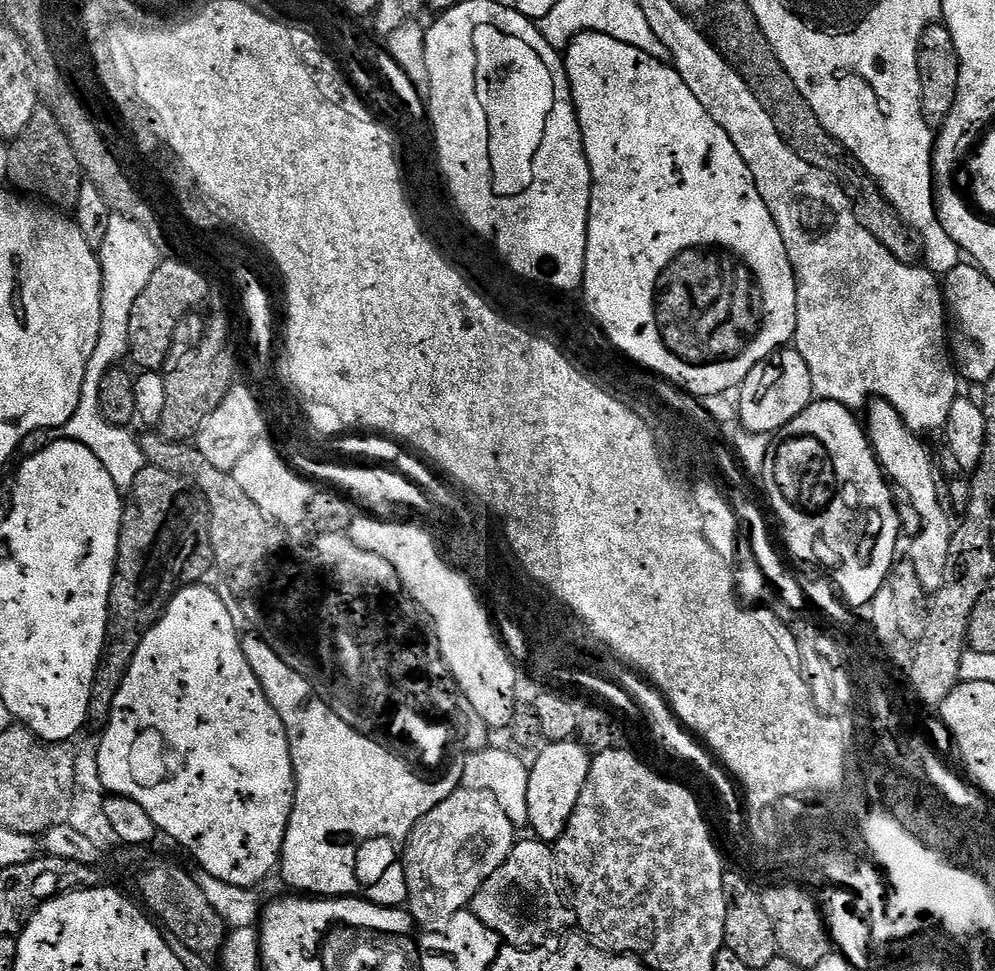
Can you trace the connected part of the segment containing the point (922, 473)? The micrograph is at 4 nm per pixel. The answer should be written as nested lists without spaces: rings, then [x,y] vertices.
[[[873,398],[866,405],[867,412],[866,431],[868,440],[872,443],[872,450],[876,454],[876,461],[880,463],[880,469],[884,471],[885,477],[904,491],[904,496],[908,499],[905,500],[907,507],[913,508],[916,512],[918,521],[918,527],[914,532],[916,537],[906,552],[906,558],[914,566],[918,582],[922,582],[928,593],[934,594],[942,586],[942,578],[946,578],[946,554],[950,554],[950,538],[954,531],[953,521],[948,521],[949,513],[945,505],[940,505],[942,488],[934,471],[934,460],[928,457],[928,452],[920,441],[923,439],[909,431],[898,412],[894,410],[894,406],[890,406],[885,400]]]

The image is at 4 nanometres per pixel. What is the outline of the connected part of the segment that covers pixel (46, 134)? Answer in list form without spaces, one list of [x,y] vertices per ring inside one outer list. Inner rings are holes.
[[[37,106],[26,130],[22,130],[22,134],[18,134],[8,144],[7,183],[29,197],[39,198],[53,209],[75,209],[86,177],[74,154],[74,146],[70,146],[70,138],[62,126],[58,126],[58,118],[54,118],[49,108]]]

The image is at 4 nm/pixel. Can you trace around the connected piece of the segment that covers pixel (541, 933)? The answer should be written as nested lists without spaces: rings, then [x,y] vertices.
[[[535,838],[521,839],[514,845],[506,862],[502,862],[502,866],[498,866],[498,870],[494,870],[494,874],[490,874],[486,882],[482,882],[478,894],[474,894],[470,911],[478,918],[478,922],[494,930],[494,934],[498,934],[505,945],[525,950],[547,945],[551,936],[556,936],[576,924],[576,913],[566,903],[558,887],[553,849],[545,841]]]

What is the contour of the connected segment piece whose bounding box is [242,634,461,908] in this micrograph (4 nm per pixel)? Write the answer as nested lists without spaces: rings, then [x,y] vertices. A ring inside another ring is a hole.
[[[248,634],[243,637],[242,643],[246,654],[246,662],[250,662],[250,670],[254,670],[254,678],[258,678],[270,706],[274,706],[278,718],[282,718],[282,726],[286,726],[286,738],[290,742],[292,769],[296,775],[296,797],[292,803],[290,822],[286,826],[286,838],[280,851],[278,876],[281,876],[292,887],[289,889],[300,894],[307,894],[313,898],[355,896],[361,900],[369,900],[371,904],[380,904],[383,908],[401,907],[408,899],[406,874],[404,873],[404,861],[402,859],[404,844],[408,841],[408,836],[414,830],[416,823],[426,814],[430,814],[430,810],[434,810],[434,806],[438,806],[438,802],[442,802],[451,792],[455,792],[457,788],[461,787],[460,772],[456,770],[450,772],[448,770],[438,778],[435,784],[420,783],[419,780],[409,775],[408,771],[403,769],[400,763],[397,763],[397,760],[393,760],[392,756],[385,755],[381,748],[372,745],[368,740],[360,739],[360,736],[356,736],[356,733],[350,732],[344,724],[341,724],[336,717],[332,716],[332,713],[322,710],[318,704],[310,703],[310,686],[304,684],[306,679],[296,676],[296,672],[288,672],[286,663],[282,662],[281,658],[278,658],[278,654],[267,645],[263,637],[259,634]]]

